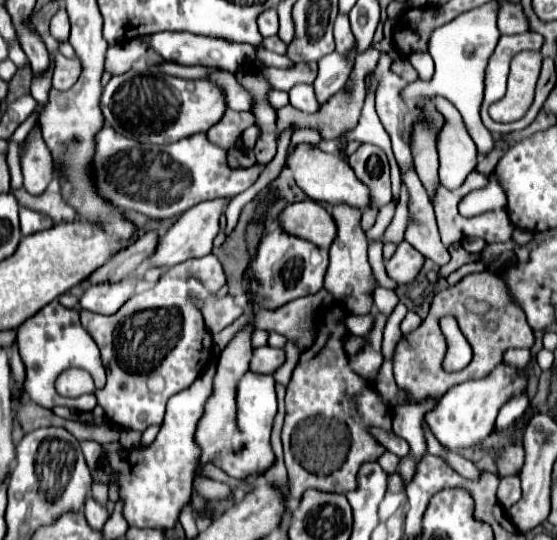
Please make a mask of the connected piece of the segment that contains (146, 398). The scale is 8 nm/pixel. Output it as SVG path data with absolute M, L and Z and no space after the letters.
M208 254L168 268L154 288L134 294L112 316L80 310L82 326L98 344L108 374L106 386L94 394L106 418L120 428L144 432L152 424L162 424L168 398L188 388L210 358L212 334L204 326L200 300L188 294L190 278L200 280L212 294L226 284L220 262Z

